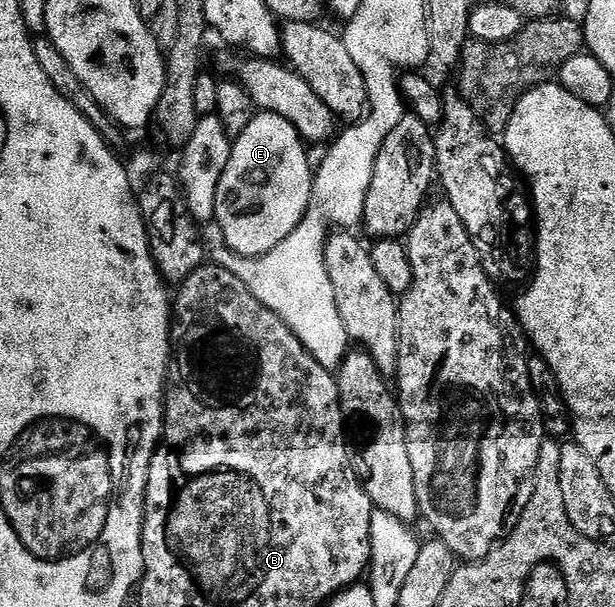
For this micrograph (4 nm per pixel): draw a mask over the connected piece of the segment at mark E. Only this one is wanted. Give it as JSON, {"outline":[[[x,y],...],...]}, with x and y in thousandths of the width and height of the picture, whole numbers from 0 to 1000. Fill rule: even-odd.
{"outline":[[[428,183],[413,188],[410,199],[395,213],[395,219],[377,231],[374,264],[367,272],[361,295],[356,298],[350,325],[350,372],[359,379],[364,405],[372,407],[384,420],[413,427],[441,417],[460,390],[467,390],[493,364],[502,349],[502,333],[509,323],[511,277],[502,277],[499,247],[488,219],[465,196]]]}

